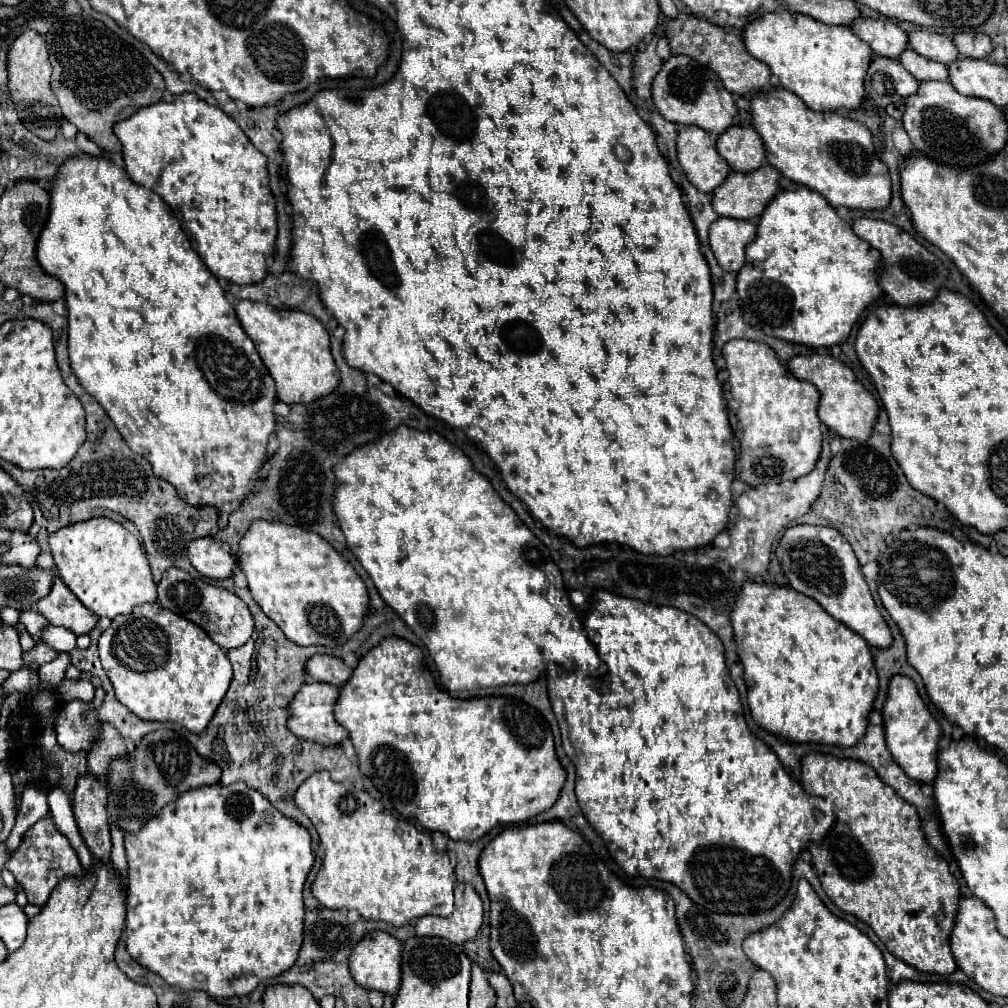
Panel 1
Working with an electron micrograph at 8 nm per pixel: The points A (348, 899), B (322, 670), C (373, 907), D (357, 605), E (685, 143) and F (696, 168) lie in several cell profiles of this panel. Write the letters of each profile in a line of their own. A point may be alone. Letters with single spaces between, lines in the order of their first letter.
A C
B
D
E F

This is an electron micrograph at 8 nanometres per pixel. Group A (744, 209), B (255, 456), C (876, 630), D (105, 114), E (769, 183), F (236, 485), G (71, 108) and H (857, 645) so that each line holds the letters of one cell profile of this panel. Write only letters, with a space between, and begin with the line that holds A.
A E
B F
C
D G
H

